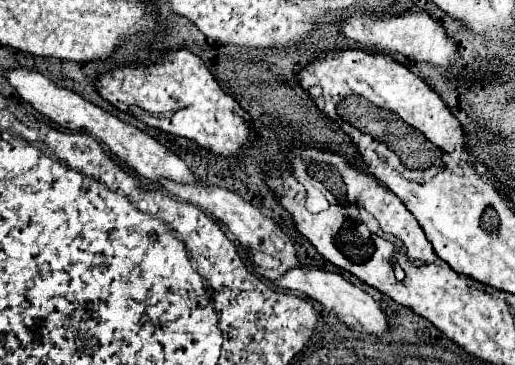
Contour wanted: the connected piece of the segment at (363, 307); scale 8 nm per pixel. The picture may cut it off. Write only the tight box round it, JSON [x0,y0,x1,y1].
[275,266,387,334]

